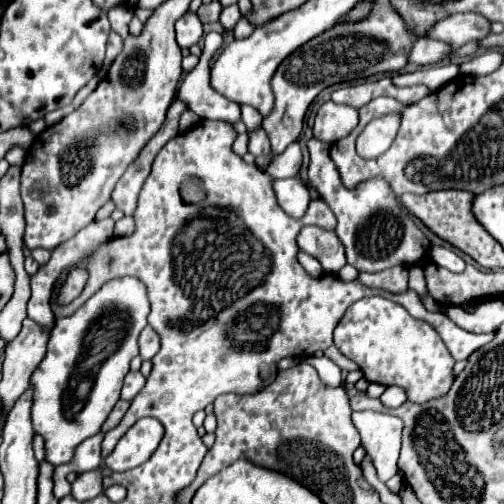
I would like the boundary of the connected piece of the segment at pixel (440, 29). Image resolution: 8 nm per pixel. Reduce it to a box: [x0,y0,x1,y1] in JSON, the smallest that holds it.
[426,13,490,43]

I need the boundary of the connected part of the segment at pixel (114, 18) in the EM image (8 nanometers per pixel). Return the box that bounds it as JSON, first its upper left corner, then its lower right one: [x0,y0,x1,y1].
[108,7,134,37]

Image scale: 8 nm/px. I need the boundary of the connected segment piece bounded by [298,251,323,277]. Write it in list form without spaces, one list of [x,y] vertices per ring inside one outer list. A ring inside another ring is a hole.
[[[299,251],[298,253],[298,261],[302,267],[304,267],[304,269],[313,277],[319,277],[323,274],[323,269],[319,261],[303,251]]]

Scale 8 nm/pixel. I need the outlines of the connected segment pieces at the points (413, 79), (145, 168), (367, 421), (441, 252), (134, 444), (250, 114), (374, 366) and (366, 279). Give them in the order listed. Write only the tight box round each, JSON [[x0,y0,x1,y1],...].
[[394,63,460,91],[112,99,186,215],[352,411,402,483],[428,245,464,273],[104,417,164,471],[240,105,263,131],[334,297,454,403],[358,267,408,293]]

